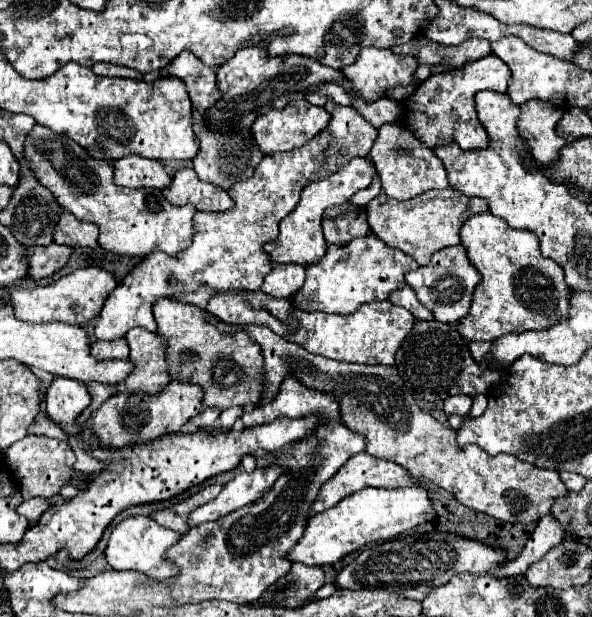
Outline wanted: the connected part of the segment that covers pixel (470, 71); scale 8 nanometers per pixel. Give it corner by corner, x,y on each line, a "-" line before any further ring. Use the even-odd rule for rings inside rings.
489,54
481,60
473,60
457,70
433,74
417,86
413,96
409,96
409,106
403,104
403,112
397,118
397,122
403,128
411,130
415,138
421,140
427,148
455,140
463,150
485,148
487,134
475,116
475,102
473,102
475,94
484,90
506,93
510,78
509,66
495,54

